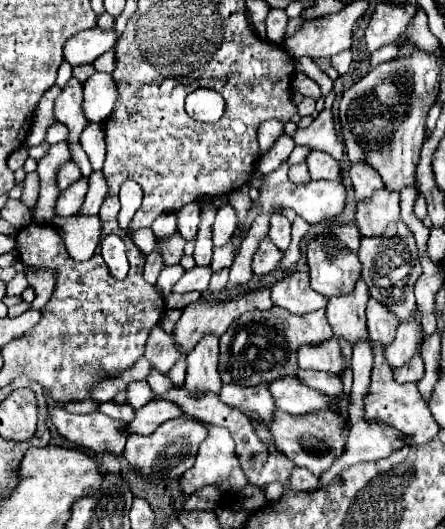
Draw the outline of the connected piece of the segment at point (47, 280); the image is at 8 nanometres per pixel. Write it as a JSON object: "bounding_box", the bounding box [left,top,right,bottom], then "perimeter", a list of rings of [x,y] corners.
{"bounding_box":[27,268,55,310],"perimeter":[[[28,268],[27,280],[29,286],[35,290],[35,300],[31,304],[37,304],[37,310],[43,308],[55,288],[55,272],[47,268]]]}

